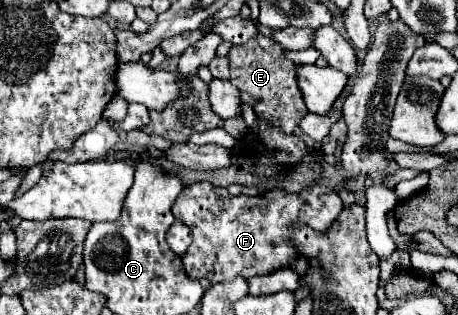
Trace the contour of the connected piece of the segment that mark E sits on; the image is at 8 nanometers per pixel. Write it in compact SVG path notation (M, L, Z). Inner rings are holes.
M261 33L243 45L235 45L229 51L229 63L231 63L229 81L239 89L241 101L251 105L259 117L271 121L273 125L281 125L285 133L293 133L293 129L309 111L295 83L297 65L291 63L283 53L285 51L279 49L279 45L275 45L269 37Z

